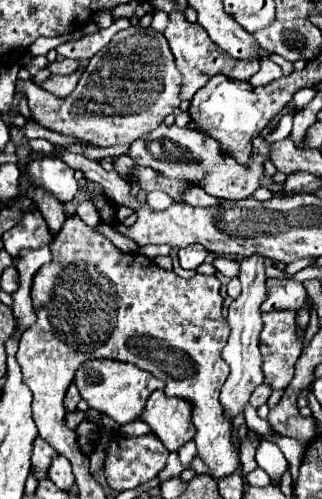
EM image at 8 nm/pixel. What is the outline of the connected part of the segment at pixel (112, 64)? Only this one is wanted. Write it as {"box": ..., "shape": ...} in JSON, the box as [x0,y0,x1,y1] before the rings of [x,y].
{"box":[17,29,181,147],"shape":[[[123,29],[99,55],[101,59],[87,61],[77,87],[63,99],[43,91],[33,81],[17,81],[17,89],[27,93],[29,117],[45,129],[99,147],[131,145],[141,135],[161,125],[163,119],[179,107],[181,73],[173,63],[173,53],[169,51],[165,35],[155,29]]]}

